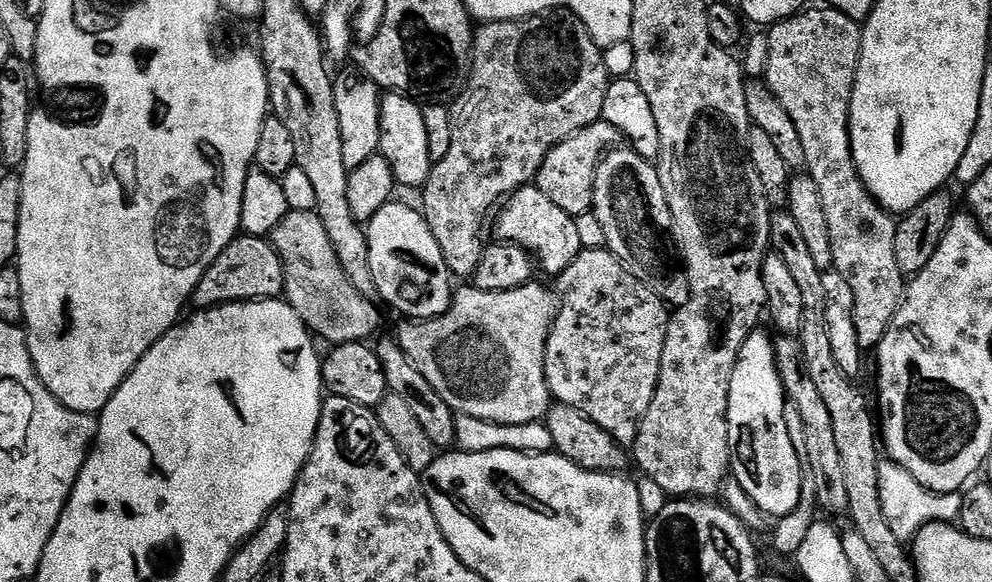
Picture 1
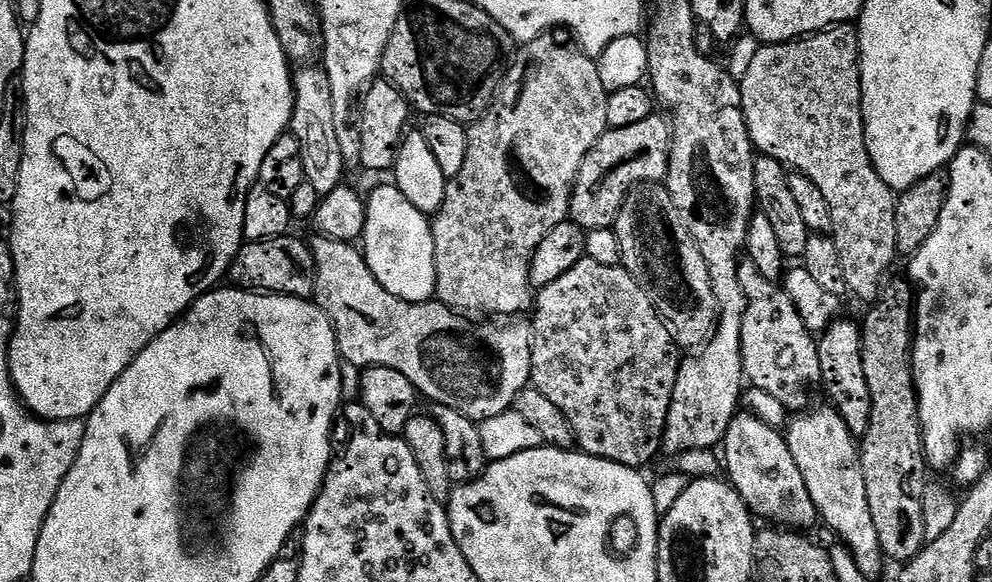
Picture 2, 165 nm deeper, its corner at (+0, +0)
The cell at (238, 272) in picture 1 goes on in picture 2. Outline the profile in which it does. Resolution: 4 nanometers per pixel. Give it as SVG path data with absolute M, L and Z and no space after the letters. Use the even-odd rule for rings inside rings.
M295 234L279 236L273 240L254 240L245 243L234 258L230 280L235 287L246 292L262 292L273 296L296 296L309 299L316 290L316 263L311 247L303 244Z

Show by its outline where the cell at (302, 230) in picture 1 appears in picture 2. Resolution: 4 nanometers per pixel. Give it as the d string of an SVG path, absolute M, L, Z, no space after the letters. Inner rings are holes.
M321 235L315 239L310 244L316 263L314 300L332 322L336 345L345 365L353 364L356 370L390 366L390 370L406 374L423 399L425 396L432 404L450 406L450 410L458 410L458 414L477 422L509 411L520 393L529 387L532 378L532 325L527 319L476 322L472 325L473 321L467 315L454 312L445 304L411 304L402 298L394 298L390 290L376 281L363 251L355 243L338 242Z

